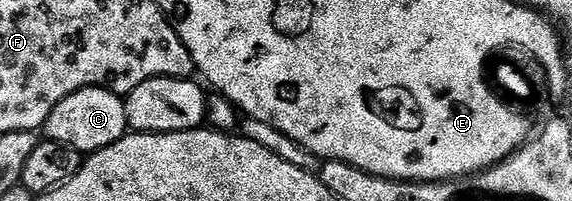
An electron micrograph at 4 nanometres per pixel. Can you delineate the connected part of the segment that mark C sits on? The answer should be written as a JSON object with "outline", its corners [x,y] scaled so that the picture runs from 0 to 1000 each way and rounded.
{"outline":[[[140,443],[89,552],[82,612],[75,627],[80,687],[96,711],[110,711],[143,771],[170,761],[180,731],[194,731],[210,682],[227,657],[219,512],[210,463],[191,443]]]}

